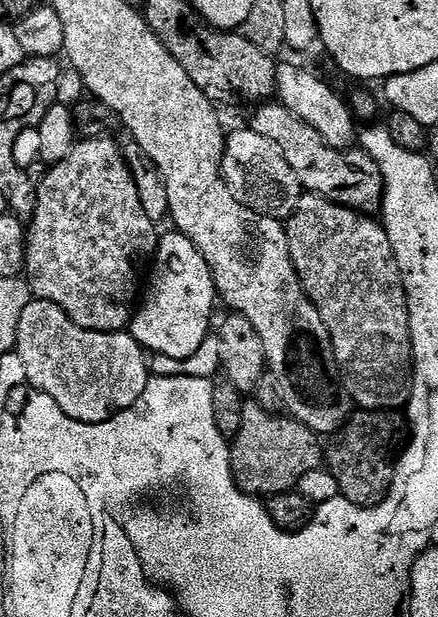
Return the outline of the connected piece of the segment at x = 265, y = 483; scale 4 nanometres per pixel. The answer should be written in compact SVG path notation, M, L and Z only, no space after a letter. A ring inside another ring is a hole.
M254 402L244 403L243 421L229 444L231 476L235 480L235 485L248 496L256 498L277 496L281 492L294 489L300 474L308 472L311 468L320 467L321 444L315 440L318 440L316 433L304 426L300 420L287 414L267 412L260 404Z

